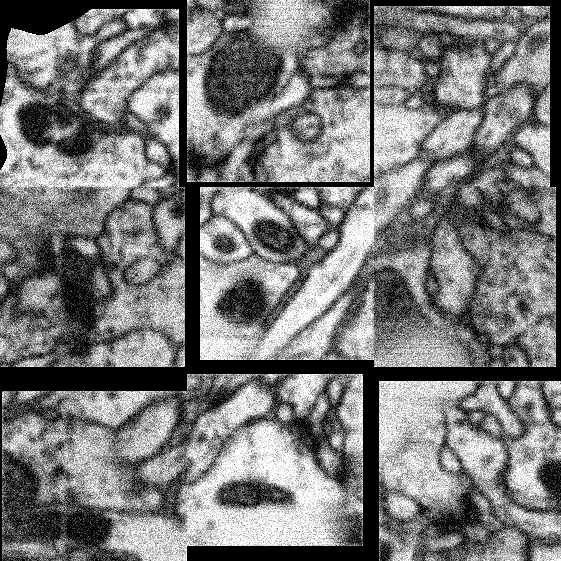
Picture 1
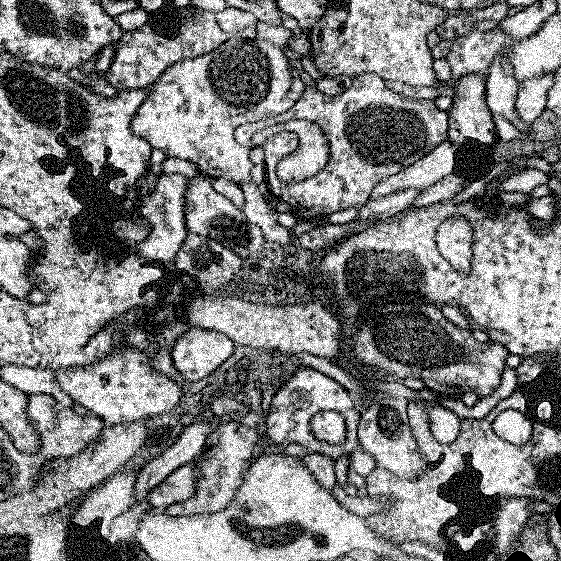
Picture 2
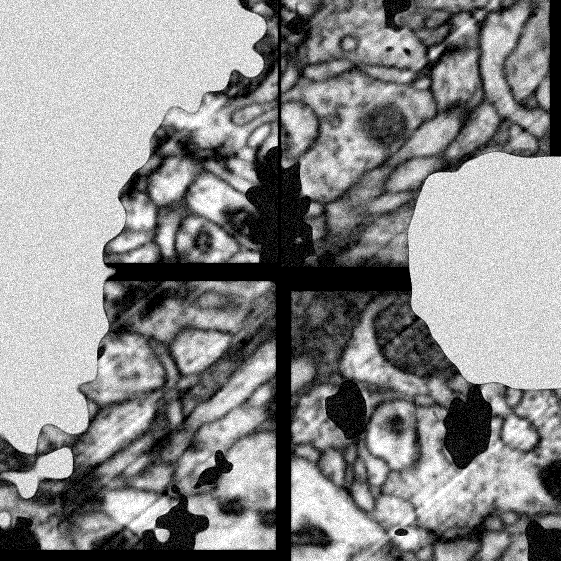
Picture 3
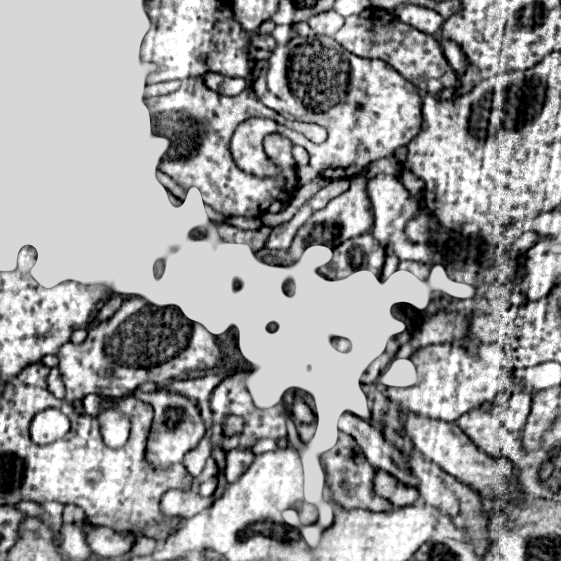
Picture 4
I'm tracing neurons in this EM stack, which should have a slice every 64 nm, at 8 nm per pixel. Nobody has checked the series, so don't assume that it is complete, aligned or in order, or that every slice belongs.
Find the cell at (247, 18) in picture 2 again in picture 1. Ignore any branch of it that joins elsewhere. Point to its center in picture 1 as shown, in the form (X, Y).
(230, 23)

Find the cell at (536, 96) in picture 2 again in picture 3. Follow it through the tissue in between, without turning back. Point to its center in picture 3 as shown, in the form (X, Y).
(527, 65)

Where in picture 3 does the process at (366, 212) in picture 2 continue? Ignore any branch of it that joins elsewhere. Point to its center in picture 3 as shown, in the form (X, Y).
(407, 178)

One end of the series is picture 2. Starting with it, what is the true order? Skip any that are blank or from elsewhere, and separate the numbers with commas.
2, 4, 3, 1

